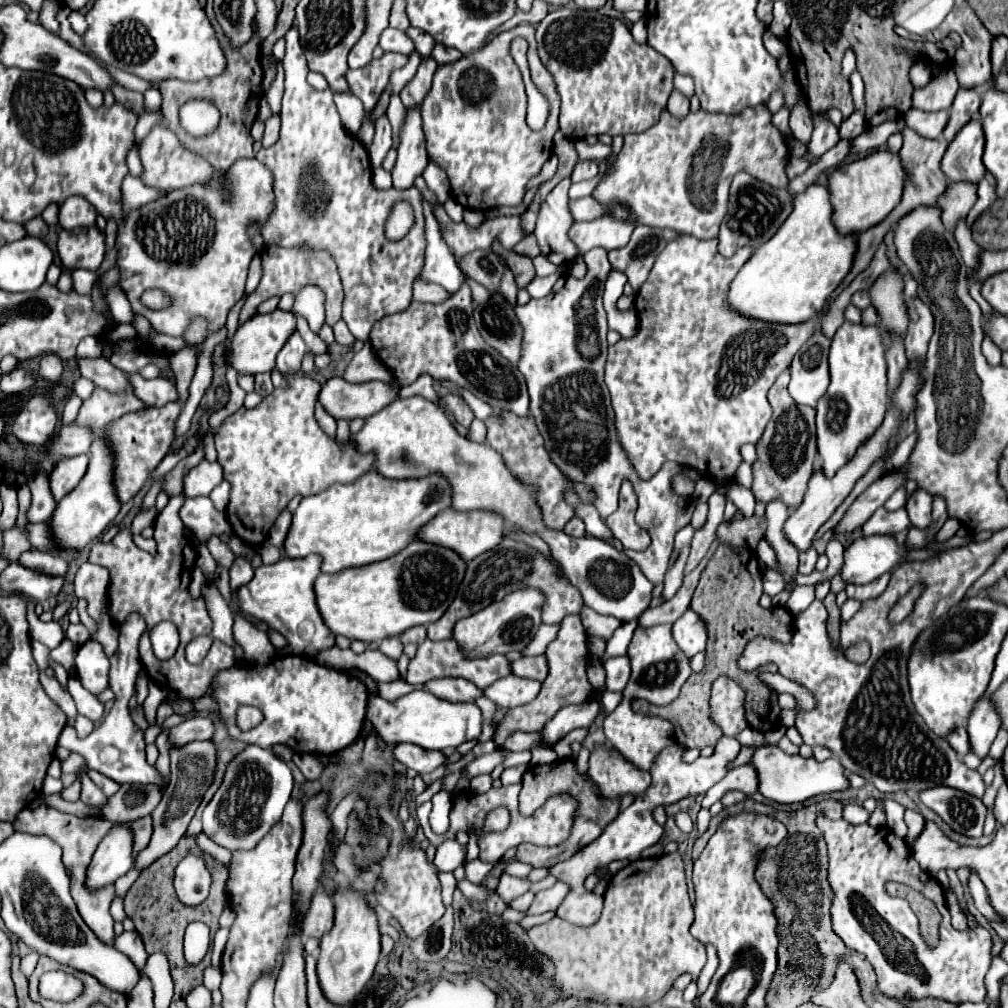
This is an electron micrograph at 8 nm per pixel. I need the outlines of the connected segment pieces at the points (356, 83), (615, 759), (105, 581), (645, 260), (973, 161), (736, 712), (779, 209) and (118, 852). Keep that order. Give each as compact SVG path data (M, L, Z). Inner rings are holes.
M384 53L380 59L372 59L362 69L346 71L346 83L350 87L350 93L354 93L364 103L364 109L368 113L374 109L380 93L386 89L390 73L404 67L406 59L408 57L400 53Z
M594 745L592 753L590 753L590 761L588 761L588 773L590 777L600 785L602 793L606 797L616 797L616 795L626 795L626 793L632 793L632 795L640 795L642 791L646 791L646 787L650 785L650 773L636 767L634 763L630 763L626 757L622 757L620 751L616 749L610 749L606 745Z
M82 563L76 577L74 577L74 593L78 599L86 599L88 615L92 619L100 617L104 599L108 595L110 585L110 571L100 565Z
M640 225L634 229L630 243L622 249L614 249L608 253L610 263L616 271L622 271L628 277L634 293L644 285L654 265L654 259L662 253L668 241L680 237L682 233L674 229L654 229Z
M972 119L958 131L956 139L948 145L948 151L942 159L942 171L946 173L948 181L966 181L974 179L978 183L986 167L982 163L982 153L984 153L984 131L982 123L978 119Z
M718 677L712 683L710 721L718 725L728 737L736 737L748 727L744 719L744 689L740 689L728 677Z
M738 173L730 187L730 203L728 213L720 225L720 253L724 257L732 257L736 249L742 247L760 247L760 243L766 243L772 239L772 235L780 229L780 225L788 219L792 213L792 195L788 187L770 187L768 183L762 183L746 173ZM732 225L742 225L744 233L740 229L734 229Z
M126 825L112 827L100 841L92 863L88 867L90 889L114 883L118 877L126 875L132 869L132 831Z

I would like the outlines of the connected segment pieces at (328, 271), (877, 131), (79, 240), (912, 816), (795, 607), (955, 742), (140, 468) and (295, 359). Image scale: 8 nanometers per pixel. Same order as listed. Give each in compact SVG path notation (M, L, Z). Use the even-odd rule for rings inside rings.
M278 245L264 247L264 251L262 251L262 279L260 279L260 285L256 287L256 291L246 297L246 303L240 313L240 323L250 319L262 301L266 301L270 297L282 297L284 293L298 295L298 289L302 289L306 285L316 285L324 291L324 295L326 295L326 303L324 303L326 323L330 327L334 327L334 323L342 315L344 295L342 295L342 283L338 279L338 271L336 271L330 255L326 255L322 251L306 251L306 249L298 249L298 247L294 247L294 249L284 249Z
M904 119L888 121L888 123L882 123L878 127L868 127L862 135L858 135L852 141L852 153L860 153L860 151L868 151L868 149L874 149L874 147L884 145L890 135L902 133L902 127L906 127Z
M90 227L90 229L78 229L78 231L72 231L66 239L62 239L60 235L60 241L58 241L58 247L60 247L60 261L66 269L74 271L74 269L88 269L88 271L98 271L102 261L104 261L104 233L98 231L98 227Z
M906 809L906 813L904 813L904 823L906 823L906 827L908 827L906 841L914 841L914 839L920 835L922 827L924 827L924 817L922 817L918 811Z
M800 585L790 595L786 607L798 615L798 611L804 611L814 601L814 585Z
M958 727L958 731L954 729L954 731L946 737L946 741L950 743L950 747L952 747L960 757L964 757L964 755L968 753L968 739L966 739L966 729L964 729L964 727Z
M178 401L166 403L162 407L144 407L138 413L126 413L120 419L110 421L106 427L92 431L94 437L104 435L104 439L110 443L110 451L114 453L114 491L120 503L130 501L142 489L150 471L168 453L174 441L174 429L180 411L182 405Z
M294 331L290 335L290 339L286 341L286 345L280 349L280 353L276 357L276 367L280 369L282 375L296 375L300 371L304 353L306 353L306 343L298 335L298 331Z

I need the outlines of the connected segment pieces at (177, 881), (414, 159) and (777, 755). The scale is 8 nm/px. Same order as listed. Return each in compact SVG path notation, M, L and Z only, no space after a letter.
M188 853L176 867L174 875L174 889L178 899L184 905L195 907L200 905L210 891L210 871L200 855Z
M420 105L406 109L406 119L398 135L396 151L398 159L392 169L392 181L396 189L408 189L414 185L416 175L422 175L428 165Z
M766 745L766 747L754 749L750 765L756 769L756 775L758 775L758 793L762 793L766 799L776 803L800 803L814 795L842 791L848 787L846 773L836 757L828 759L826 763L818 763L816 759L786 755L782 749Z

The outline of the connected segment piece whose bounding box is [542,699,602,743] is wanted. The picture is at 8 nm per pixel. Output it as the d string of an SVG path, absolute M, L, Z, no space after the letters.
M590 699L582 705L564 707L562 711L558 711L558 715L554 715L554 719L550 719L550 723L546 723L546 727L542 729L542 739L546 739L546 743L556 743L578 727L588 729L600 713L602 707L596 699Z

